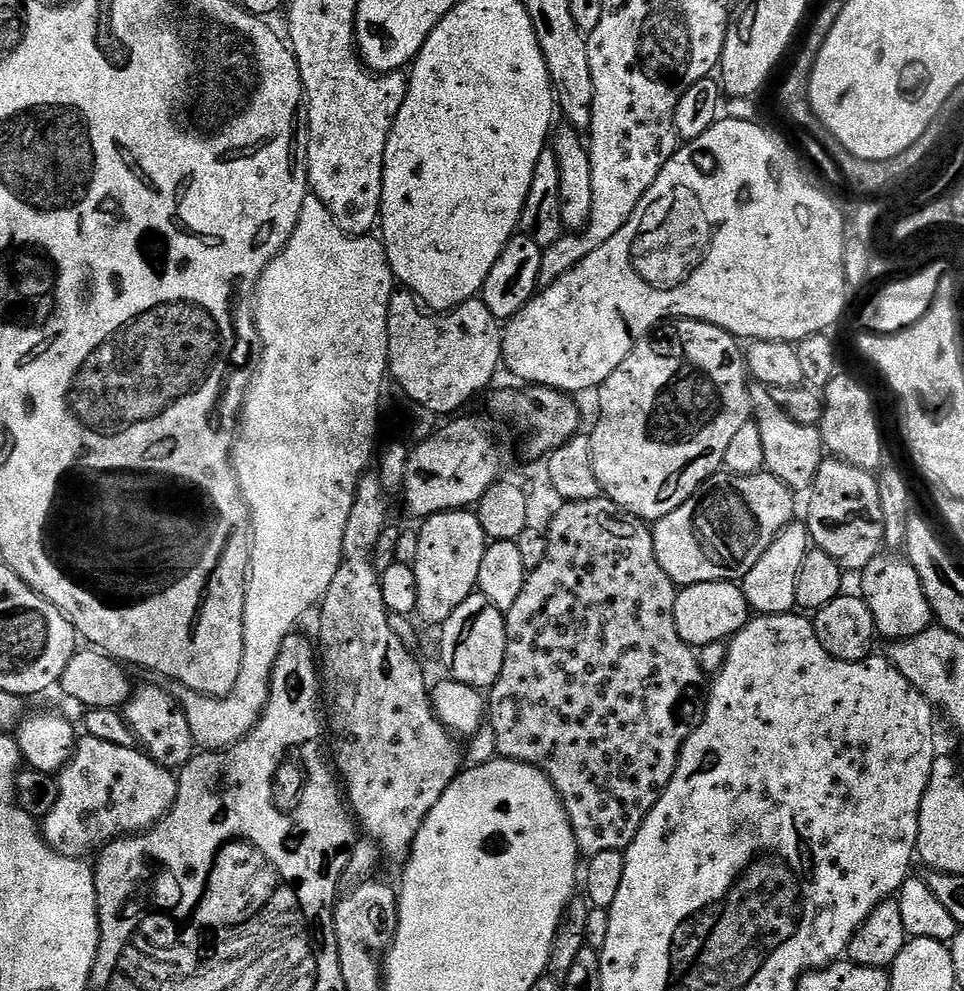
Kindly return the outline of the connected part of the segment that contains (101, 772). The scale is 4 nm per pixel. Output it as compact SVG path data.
M81 735L64 771L59 773L58 800L54 802L50 814L42 817L44 840L60 856L71 860L88 858L92 851L95 853L103 849L105 844L111 844L113 840L153 828L162 817L168 815L172 803L176 801L177 783L173 769L156 764L148 757L148 753L139 747L114 746L114 742L101 742L93 736Z

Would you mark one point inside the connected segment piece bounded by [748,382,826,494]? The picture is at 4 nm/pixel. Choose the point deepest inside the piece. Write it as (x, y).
(792, 453)

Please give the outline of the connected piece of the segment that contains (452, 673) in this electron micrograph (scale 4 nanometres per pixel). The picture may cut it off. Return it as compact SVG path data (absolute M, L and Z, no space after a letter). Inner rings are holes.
M479 594L468 596L466 602L450 614L448 621L439 629L438 659L451 679L479 690L491 689L498 674L502 674L502 662L506 658L504 617L505 613Z

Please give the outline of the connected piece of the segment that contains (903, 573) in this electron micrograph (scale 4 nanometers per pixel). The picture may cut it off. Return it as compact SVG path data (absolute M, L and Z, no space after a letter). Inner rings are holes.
M881 554L875 556L864 571L859 573L859 595L868 604L870 614L876 623L877 633L881 637L888 636L889 641L910 639L922 634L934 624L932 607L928 604L926 594L922 590L922 582L907 559L900 560L896 554ZM890 555L890 556L887 556Z

